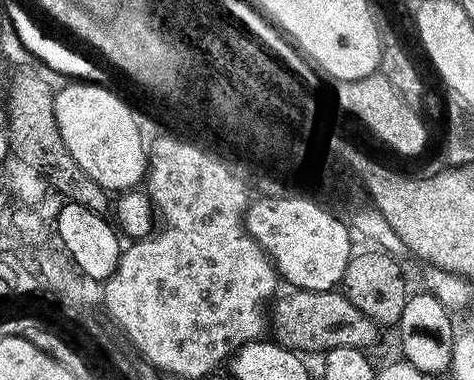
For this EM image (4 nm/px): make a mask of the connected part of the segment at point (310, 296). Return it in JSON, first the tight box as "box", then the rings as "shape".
{"box":[269,289,381,355],"shape":[[[292,289],[283,299],[274,303],[273,313],[269,318],[269,330],[274,341],[286,348],[302,352],[304,355],[326,352],[333,348],[357,348],[366,351],[378,340],[381,327],[347,298],[338,289],[300,290]]]}

